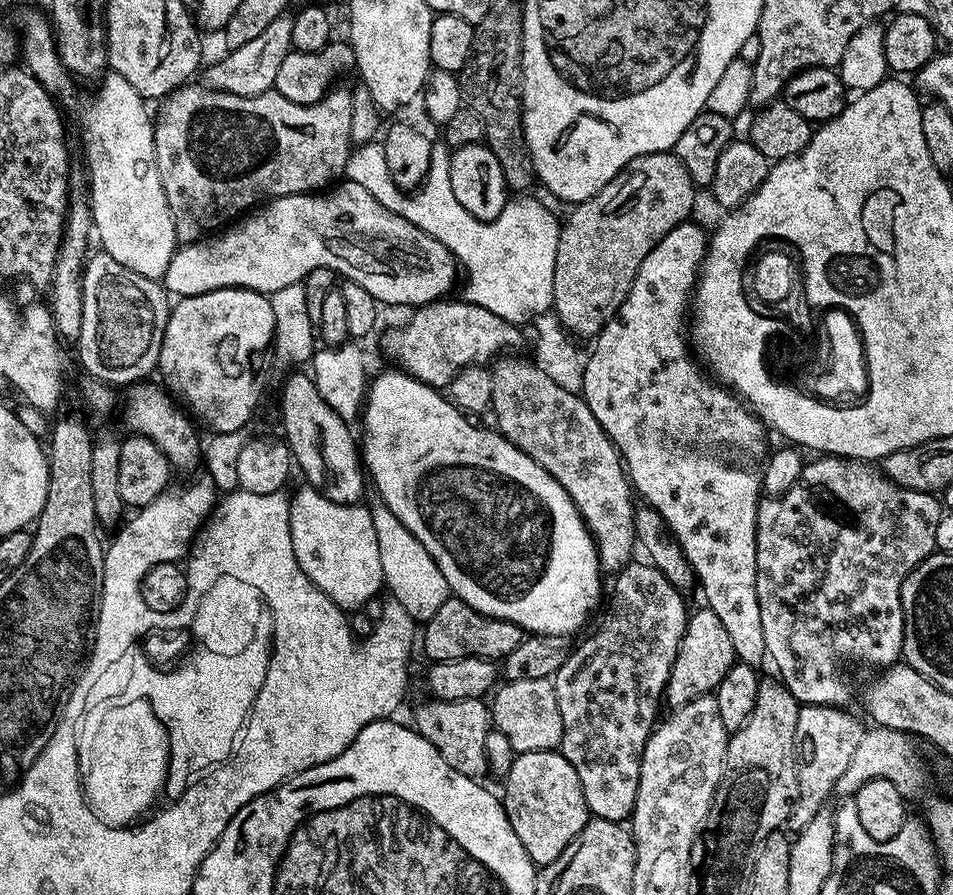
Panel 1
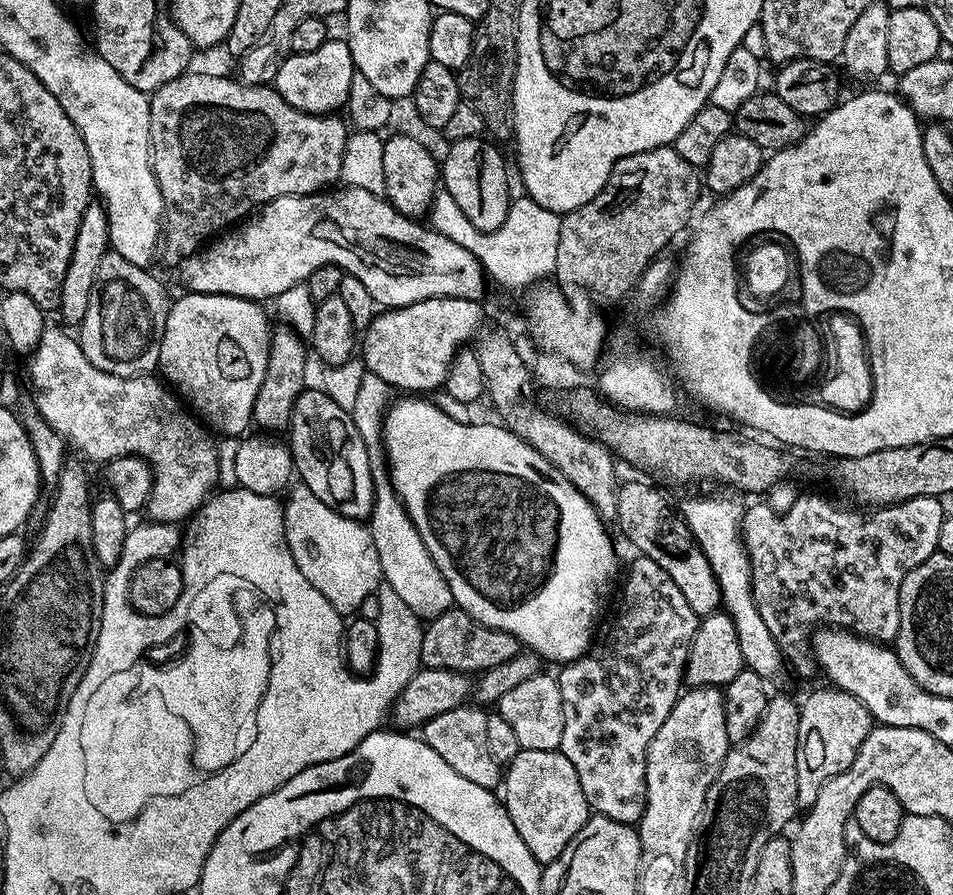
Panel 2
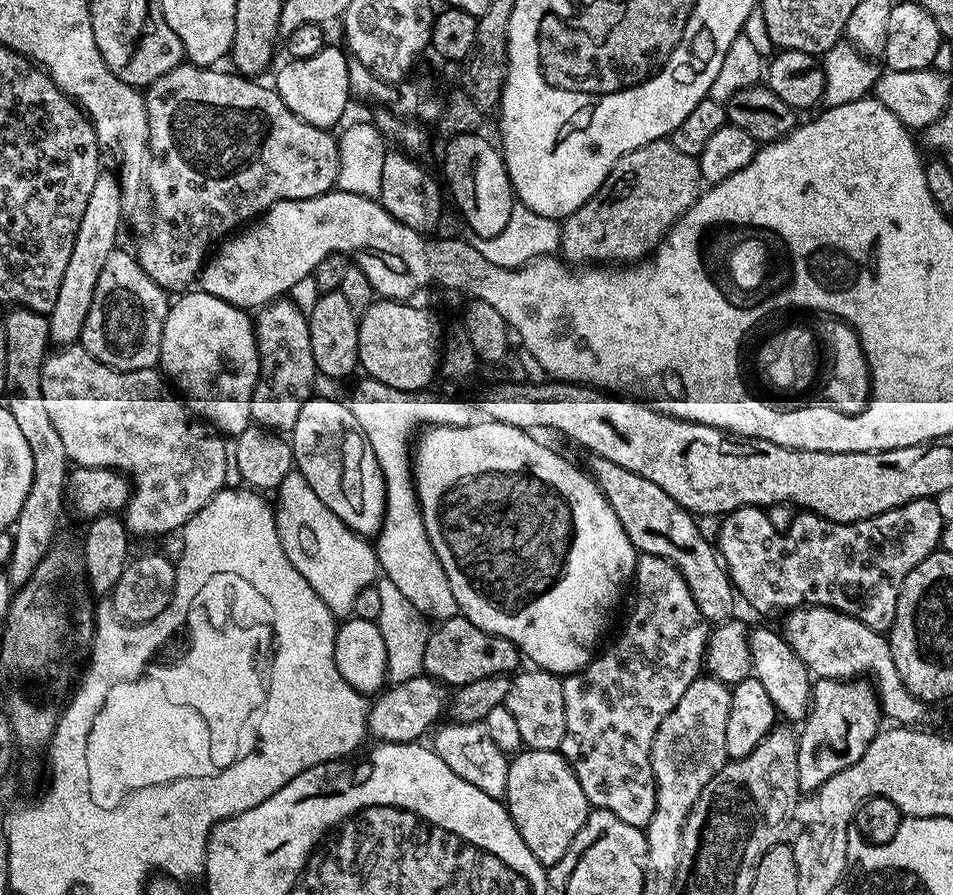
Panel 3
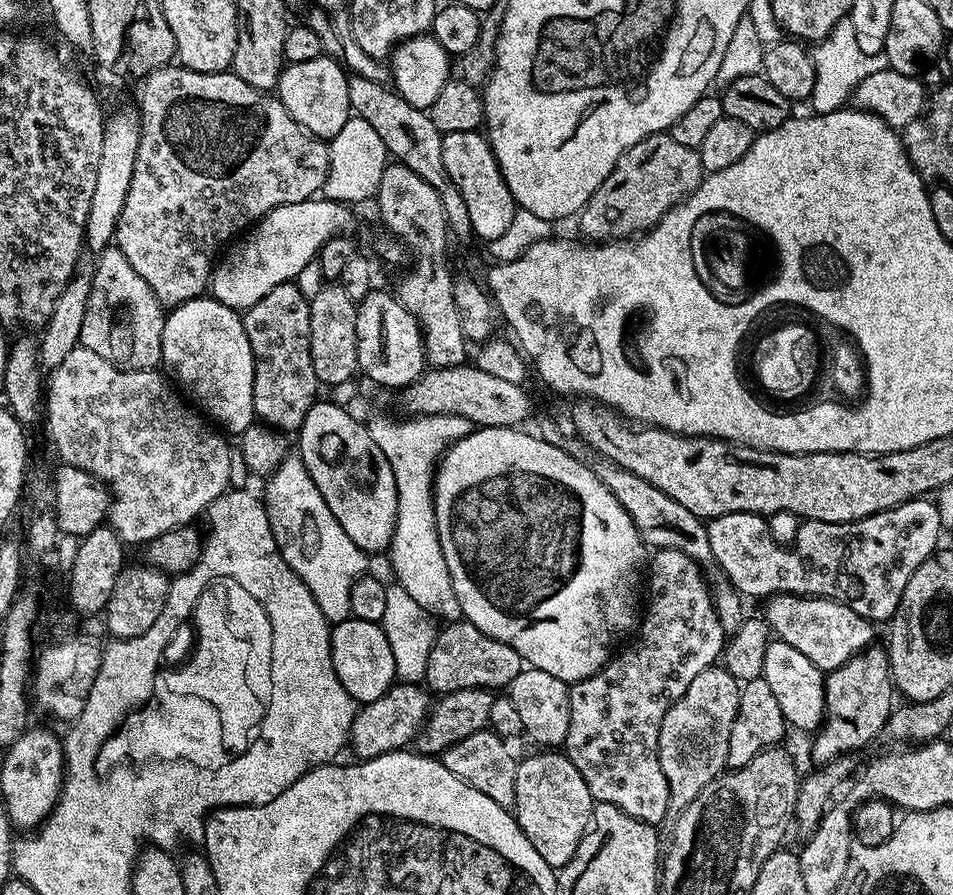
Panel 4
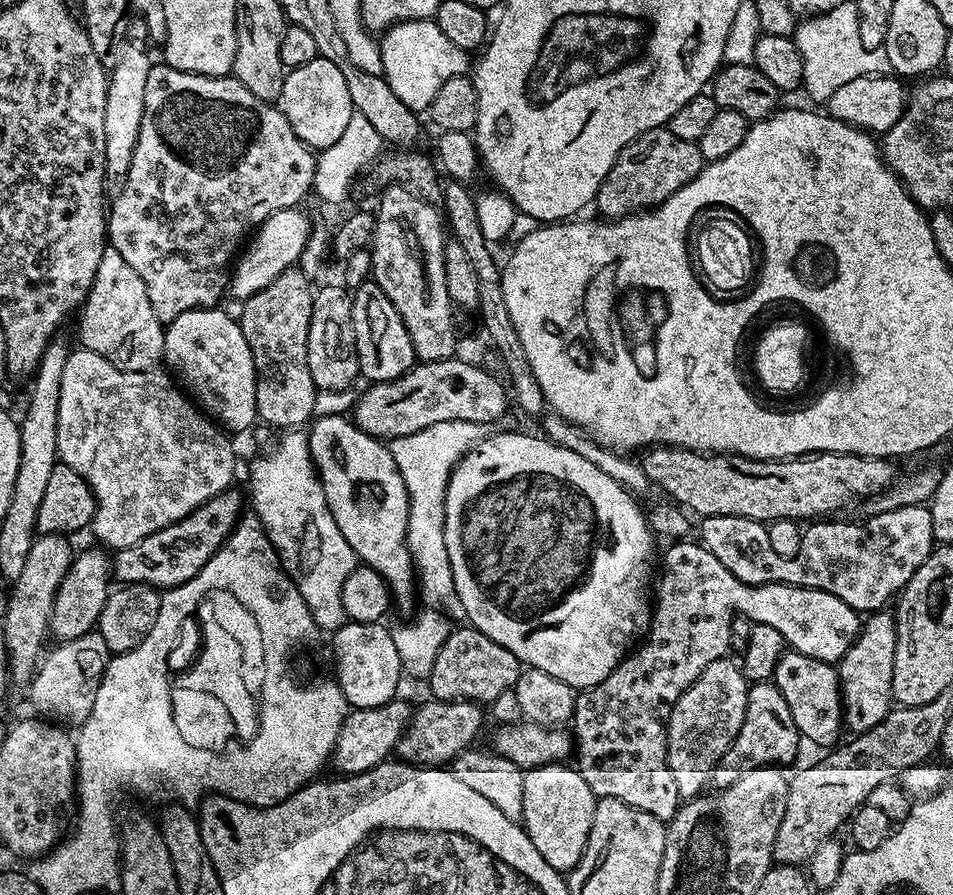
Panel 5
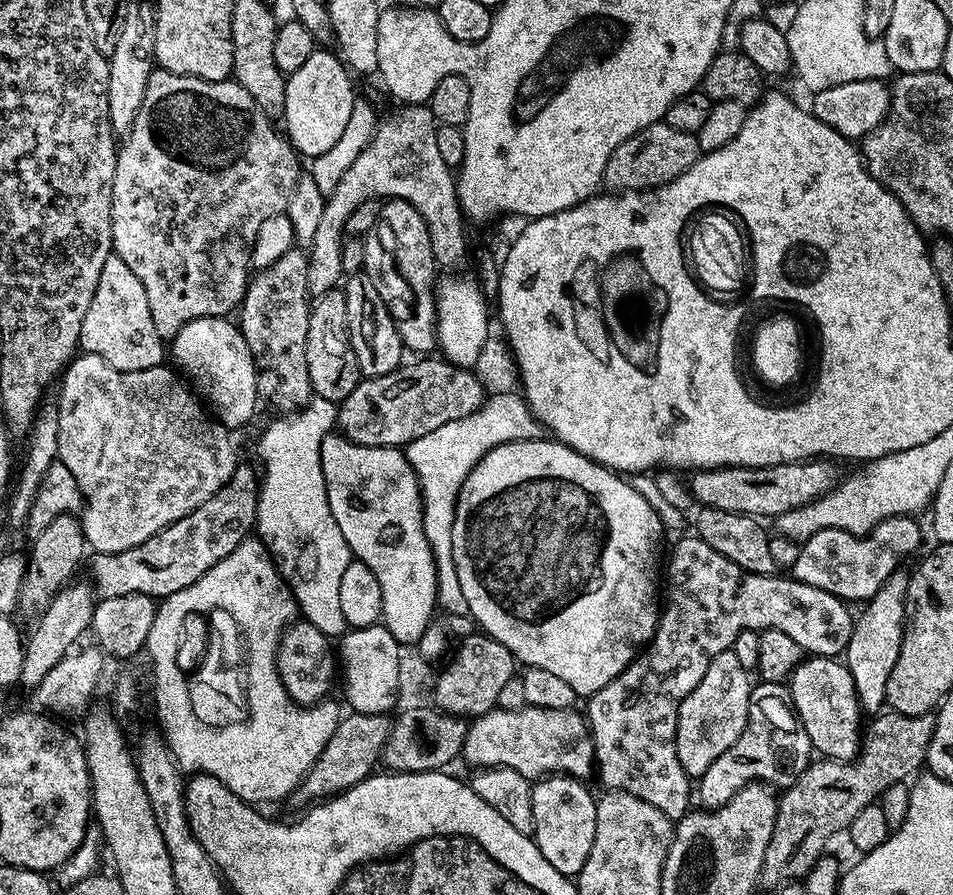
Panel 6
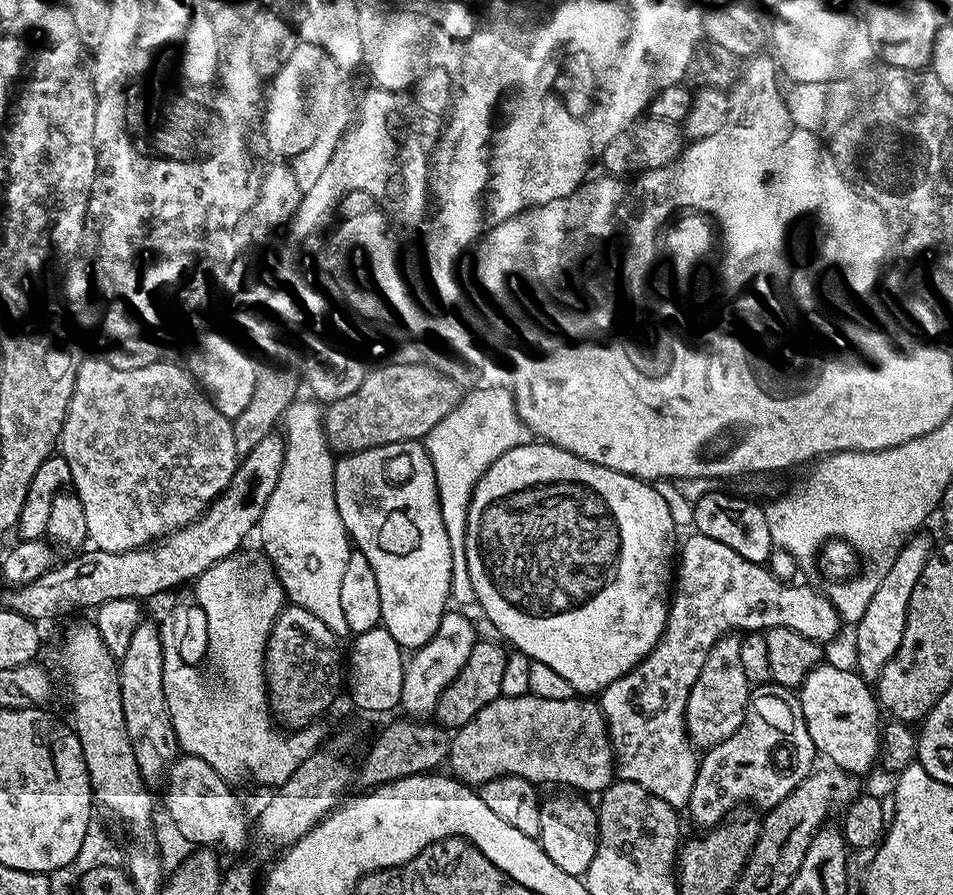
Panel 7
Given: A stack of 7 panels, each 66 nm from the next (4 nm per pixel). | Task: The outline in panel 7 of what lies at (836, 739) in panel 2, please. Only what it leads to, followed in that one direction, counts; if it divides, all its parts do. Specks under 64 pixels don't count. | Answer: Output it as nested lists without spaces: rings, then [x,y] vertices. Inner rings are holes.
[[[912,534],[899,545],[896,557],[883,569],[878,590],[874,590],[870,602],[862,618],[854,625],[856,632],[856,664],[855,671],[867,682],[874,682],[882,674],[882,666],[894,658],[898,646],[902,642],[902,634],[906,626],[906,614],[910,604],[910,594],[914,594],[914,586],[918,586],[918,578],[931,558],[934,543],[928,536]]]

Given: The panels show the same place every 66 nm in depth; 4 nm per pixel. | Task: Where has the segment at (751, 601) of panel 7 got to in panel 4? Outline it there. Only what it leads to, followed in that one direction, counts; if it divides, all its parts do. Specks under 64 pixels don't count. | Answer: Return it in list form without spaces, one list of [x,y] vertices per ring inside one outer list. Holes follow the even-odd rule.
[[[662,548],[655,555],[650,560],[652,593],[648,596],[648,613],[645,616],[643,613],[631,637],[632,644],[626,645],[617,656],[615,653],[599,672],[569,687],[570,730],[562,751],[574,762],[578,774],[582,774],[582,782],[586,782],[595,803],[613,804],[642,822],[660,826],[670,814],[670,788],[656,753],[662,718],[666,718],[666,710],[670,710],[672,703],[686,694],[686,686],[721,659],[726,637],[715,612],[709,581],[700,577],[701,565],[678,549]],[[786,596],[771,597],[767,601],[768,609],[762,612],[768,621],[769,629],[779,639],[785,640],[794,650],[806,654],[814,666],[827,674],[842,666],[846,661],[864,651],[873,643],[873,621],[862,618],[842,602],[827,600],[821,596]]]

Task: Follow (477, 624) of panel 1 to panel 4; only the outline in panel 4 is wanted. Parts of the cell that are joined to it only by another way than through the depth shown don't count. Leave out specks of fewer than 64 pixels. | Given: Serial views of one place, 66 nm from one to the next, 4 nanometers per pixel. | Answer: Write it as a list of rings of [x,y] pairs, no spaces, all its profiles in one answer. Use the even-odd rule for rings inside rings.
[[[460,619],[455,623],[445,623],[437,631],[424,680],[427,687],[436,694],[471,688],[504,690],[514,682],[514,678],[518,678],[525,666],[518,650],[506,646],[506,642],[498,642],[482,634],[482,630],[478,630],[478,626],[474,626],[469,620]]]

